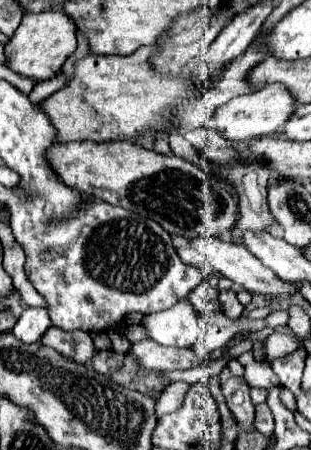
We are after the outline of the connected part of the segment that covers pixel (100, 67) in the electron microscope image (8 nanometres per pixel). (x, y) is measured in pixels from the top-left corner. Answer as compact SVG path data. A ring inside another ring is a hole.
M143 46L129 56L85 56L75 64L75 72L59 92L51 94L37 108L49 116L51 126L57 130L55 142L75 142L75 140L117 140L123 136L139 138L139 132L153 130L163 112L169 112L169 120L177 128L177 132L193 130L199 126L209 126L213 122L213 114L219 106L229 100L251 94L255 88L247 84L247 72L259 60L267 56L261 48L247 48L245 54L235 58L223 72L221 80L211 84L209 88L191 88L191 82L181 74L177 78L159 76L149 60L155 56L155 46Z

